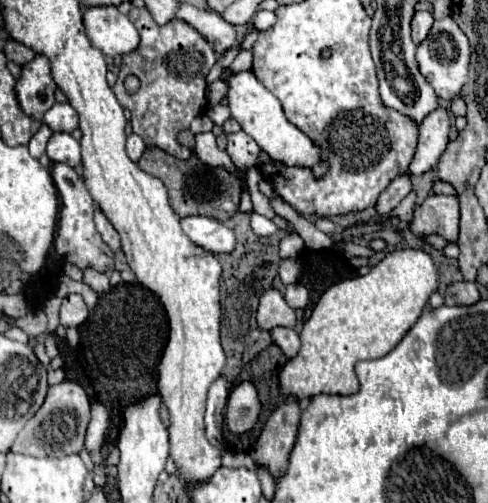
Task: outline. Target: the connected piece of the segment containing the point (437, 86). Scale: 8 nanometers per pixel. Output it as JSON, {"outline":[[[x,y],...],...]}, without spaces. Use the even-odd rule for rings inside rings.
{"outline":[[[444,17],[440,21],[434,21],[434,27],[428,33],[426,41],[422,41],[418,45],[416,57],[418,57],[418,65],[422,69],[422,75],[432,85],[432,89],[436,91],[436,95],[440,99],[450,101],[454,95],[460,93],[460,89],[464,87],[466,77],[468,77],[470,45],[468,45],[466,35],[462,33],[462,29],[456,25],[456,21],[452,17]]]}

